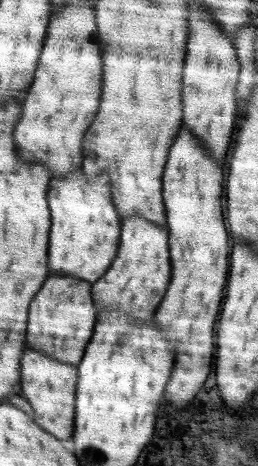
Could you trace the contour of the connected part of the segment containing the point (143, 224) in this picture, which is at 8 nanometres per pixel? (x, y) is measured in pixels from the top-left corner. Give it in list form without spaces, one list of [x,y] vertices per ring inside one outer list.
[[[139,215],[125,217],[122,224],[119,258],[115,257],[105,276],[92,283],[95,308],[97,312],[119,310],[131,312],[135,318],[151,318],[171,280],[170,229]]]

